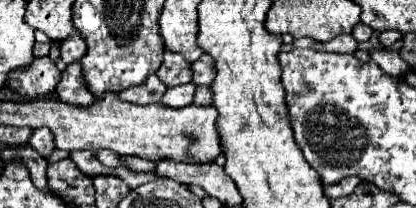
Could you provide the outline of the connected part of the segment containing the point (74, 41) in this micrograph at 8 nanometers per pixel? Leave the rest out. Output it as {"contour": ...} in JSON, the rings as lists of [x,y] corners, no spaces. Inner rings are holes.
{"contour":[[[75,32],[69,40],[61,42],[61,58],[65,60],[65,64],[71,64],[71,62],[81,60],[85,56],[85,52],[87,52],[87,44],[79,36],[79,32]]]}

